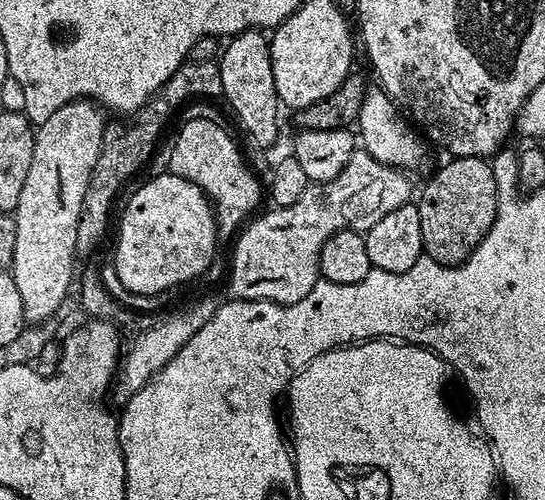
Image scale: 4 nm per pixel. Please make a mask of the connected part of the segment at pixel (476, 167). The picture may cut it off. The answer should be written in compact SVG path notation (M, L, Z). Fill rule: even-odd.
M455 157L447 160L447 165L442 165L430 178L426 181L426 186L422 189L422 194L416 197L418 214L420 215L420 235L422 236L422 251L425 256L430 257L436 263L441 265L462 265L472 255L472 251L476 251L476 247L484 239L484 235L488 235L488 231L492 227L492 223L498 214L498 188L496 187L496 175L494 174L494 166L485 157Z

